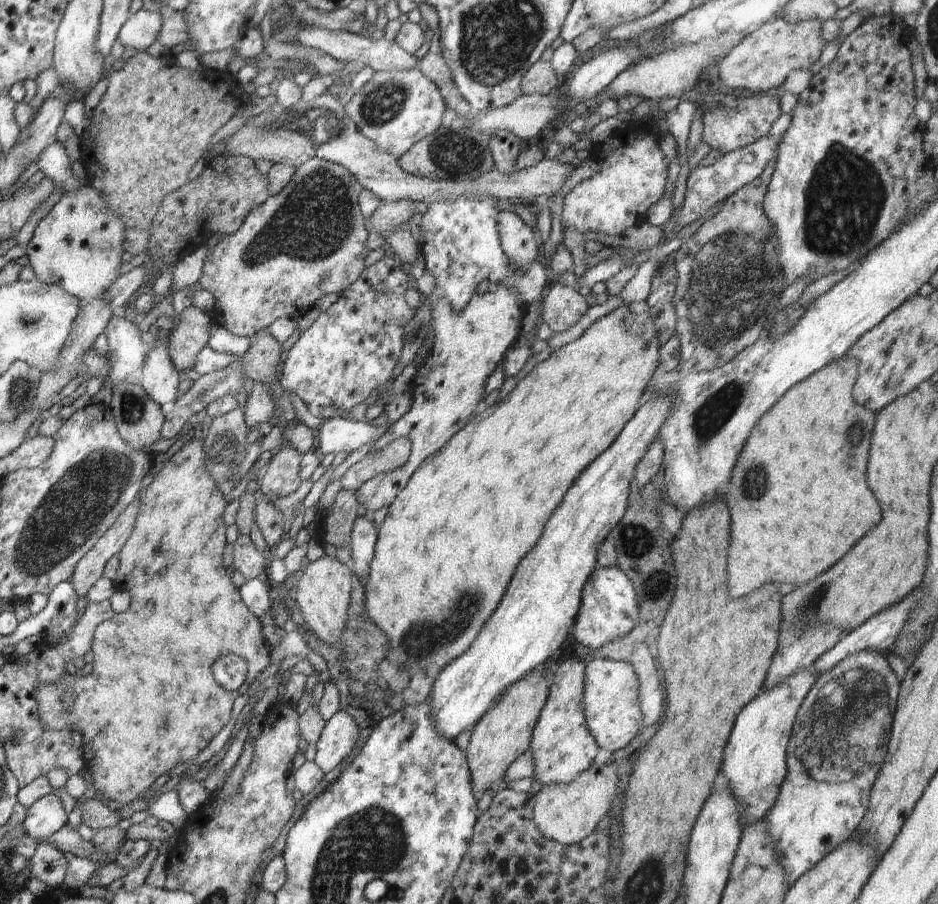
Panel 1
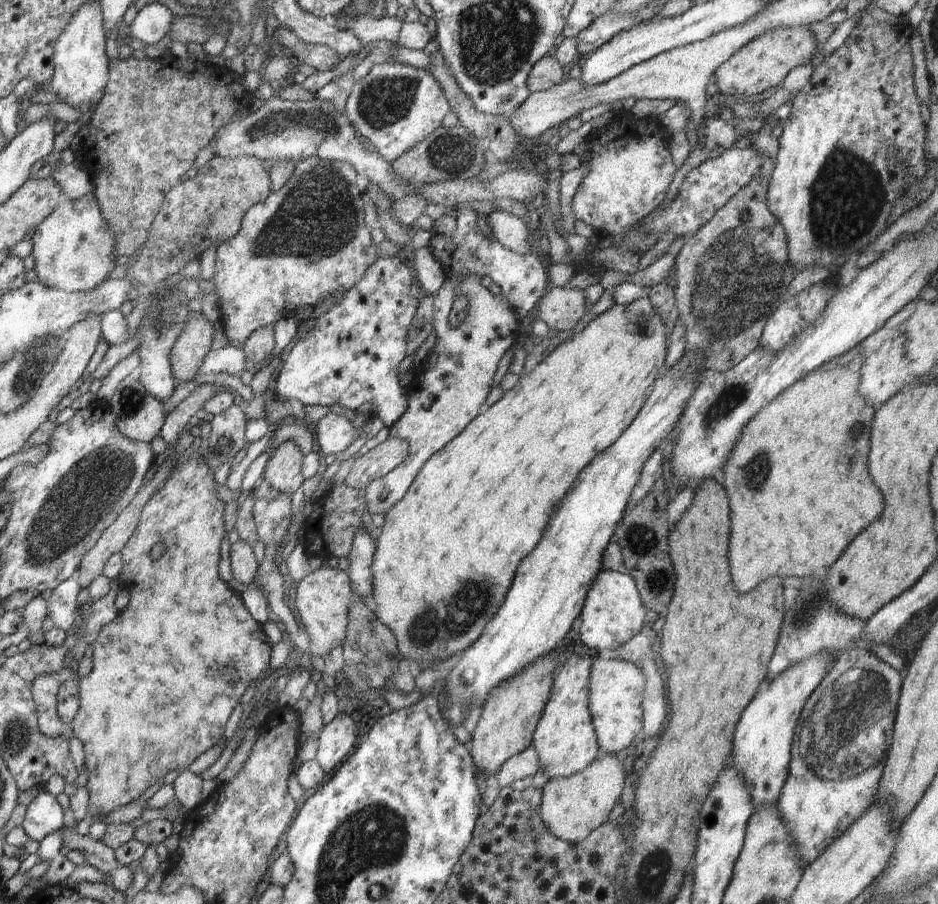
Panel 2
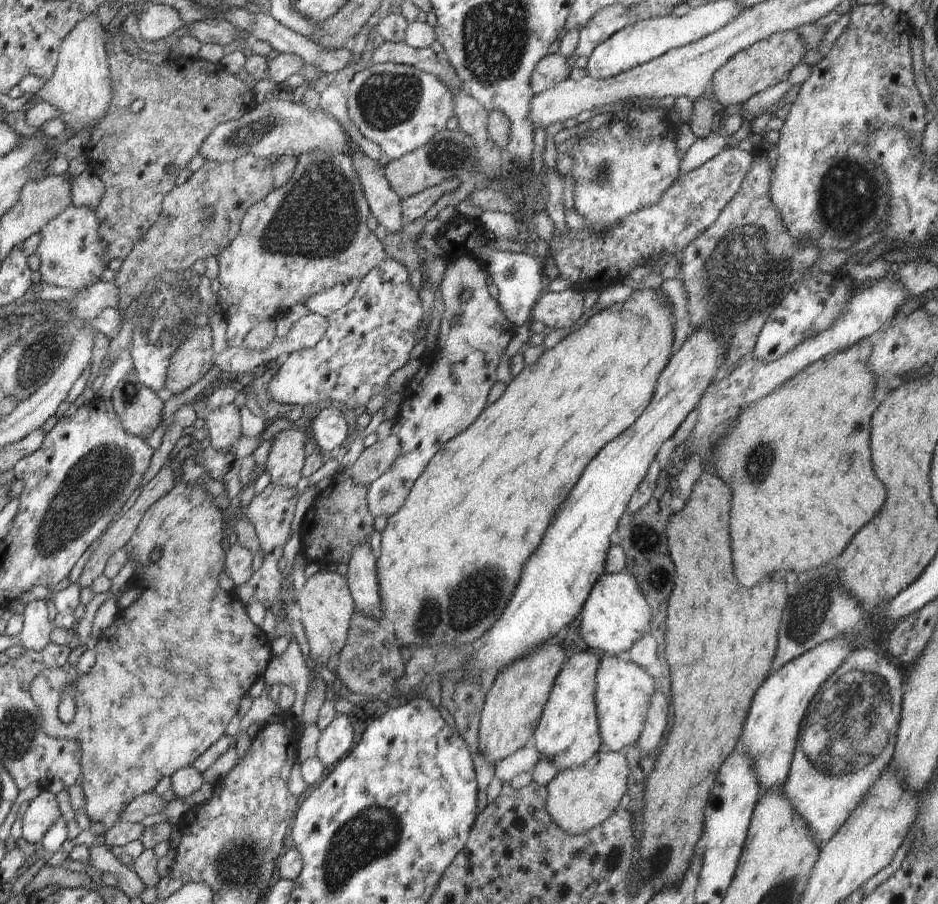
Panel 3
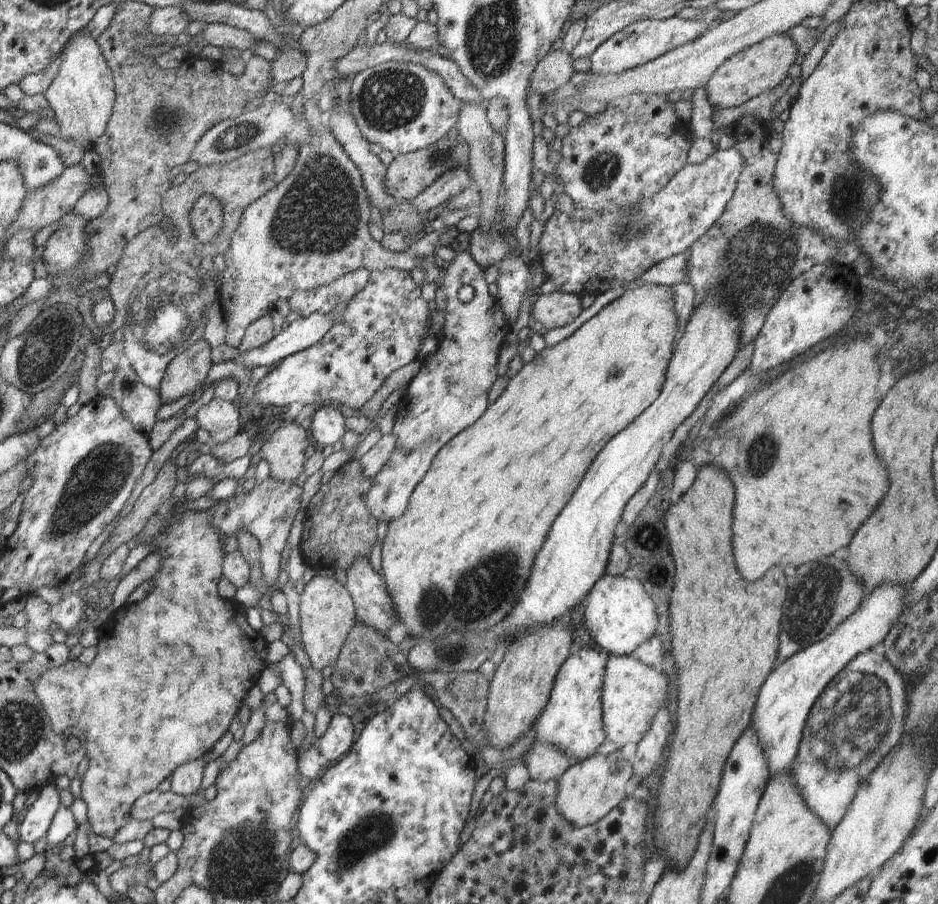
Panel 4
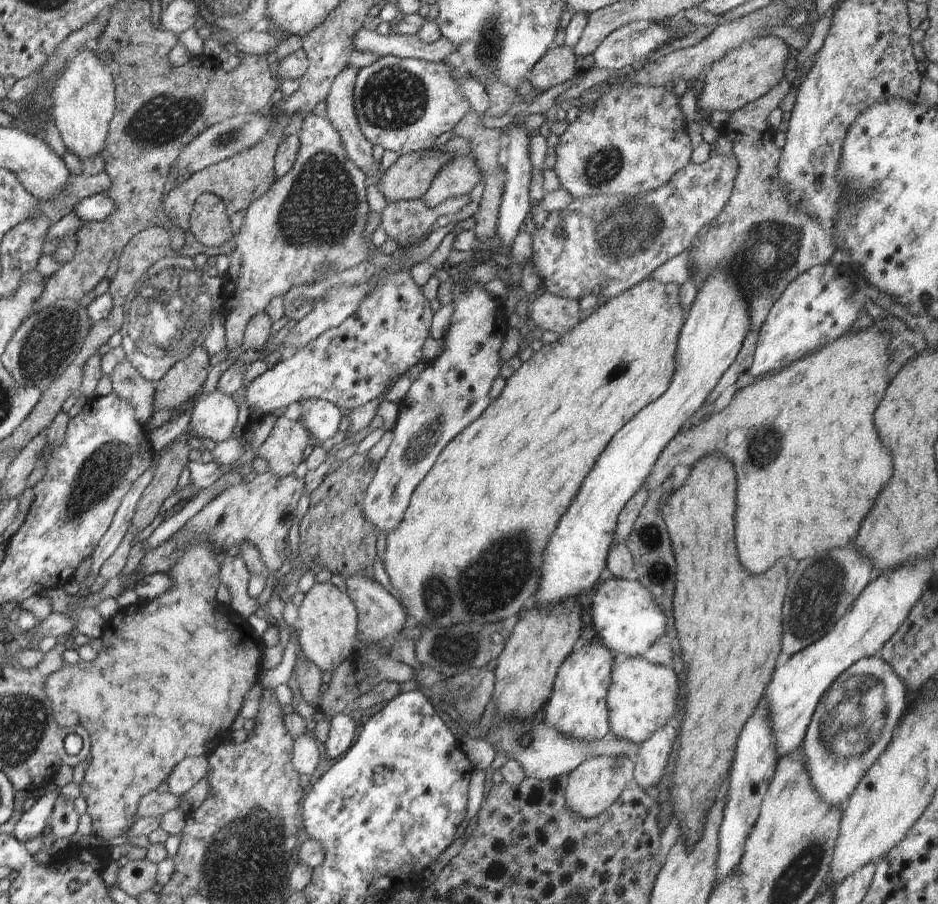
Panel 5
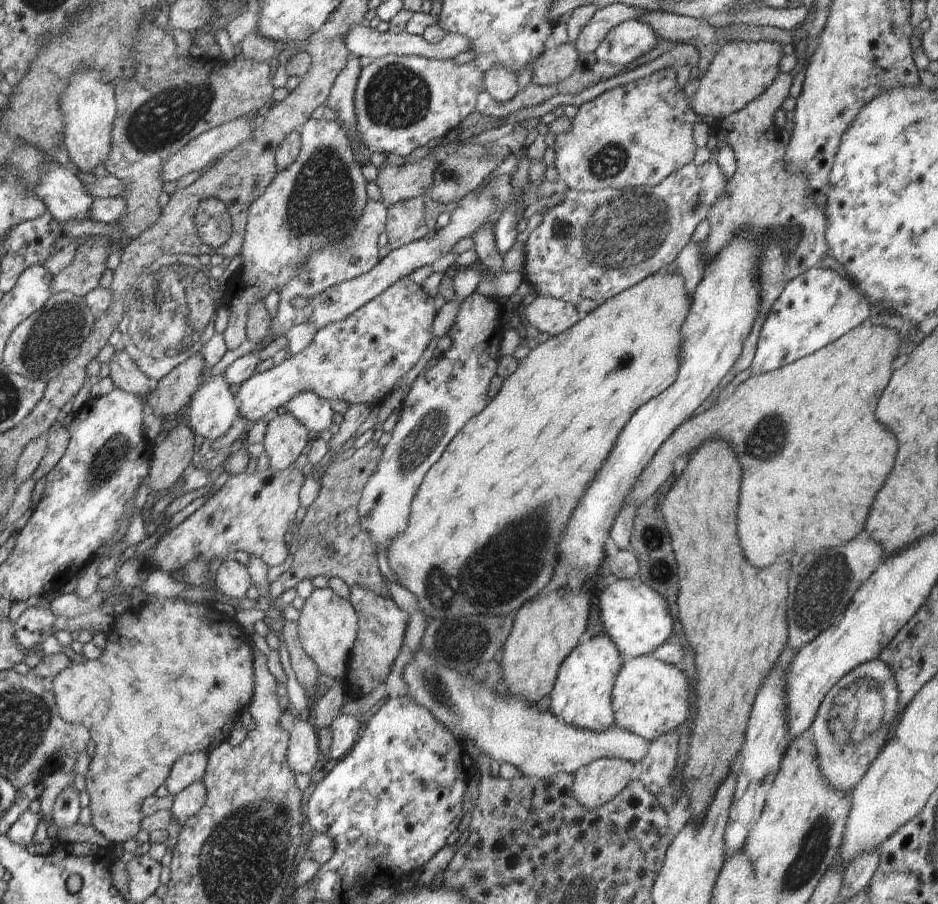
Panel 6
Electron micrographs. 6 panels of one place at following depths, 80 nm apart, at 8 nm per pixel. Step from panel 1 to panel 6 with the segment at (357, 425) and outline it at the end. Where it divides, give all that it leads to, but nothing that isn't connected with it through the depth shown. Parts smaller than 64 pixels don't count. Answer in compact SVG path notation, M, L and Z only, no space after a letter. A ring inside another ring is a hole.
M312 391L295 394L286 406L288 412L312 432L321 434L323 430L332 426L335 412L330 407L329 401Z

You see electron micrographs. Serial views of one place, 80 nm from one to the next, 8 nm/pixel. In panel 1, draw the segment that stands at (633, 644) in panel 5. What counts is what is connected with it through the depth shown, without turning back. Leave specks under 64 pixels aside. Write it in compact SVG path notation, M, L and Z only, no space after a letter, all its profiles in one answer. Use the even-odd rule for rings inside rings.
M596 566L583 588L581 605L572 628L574 638L580 644L590 646L592 650L601 648L607 642L624 638L634 630L641 628L638 608L634 586L624 571L618 567Z

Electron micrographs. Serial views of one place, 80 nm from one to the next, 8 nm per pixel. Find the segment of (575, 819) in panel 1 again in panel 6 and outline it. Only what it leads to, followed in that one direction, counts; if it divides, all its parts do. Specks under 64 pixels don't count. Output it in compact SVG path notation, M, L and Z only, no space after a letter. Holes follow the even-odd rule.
M616 757L601 758L574 773L572 794L588 810L604 806L632 780L634 763Z

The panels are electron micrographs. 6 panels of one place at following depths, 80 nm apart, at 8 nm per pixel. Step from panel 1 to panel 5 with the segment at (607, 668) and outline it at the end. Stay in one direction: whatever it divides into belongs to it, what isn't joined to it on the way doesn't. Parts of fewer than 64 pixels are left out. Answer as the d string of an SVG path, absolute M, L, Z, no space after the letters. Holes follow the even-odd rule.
M617 656L607 692L610 732L620 738L643 743L674 718L678 710L678 696L680 696L680 686L676 672L672 668L664 668L642 656Z

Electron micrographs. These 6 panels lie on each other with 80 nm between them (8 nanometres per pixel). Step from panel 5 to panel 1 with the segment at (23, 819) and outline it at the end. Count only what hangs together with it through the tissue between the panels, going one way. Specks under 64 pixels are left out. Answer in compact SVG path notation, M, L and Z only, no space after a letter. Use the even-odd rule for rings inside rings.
M49 793L27 808L22 826L32 838L47 839L68 824L68 820L69 816L66 815L60 796Z

